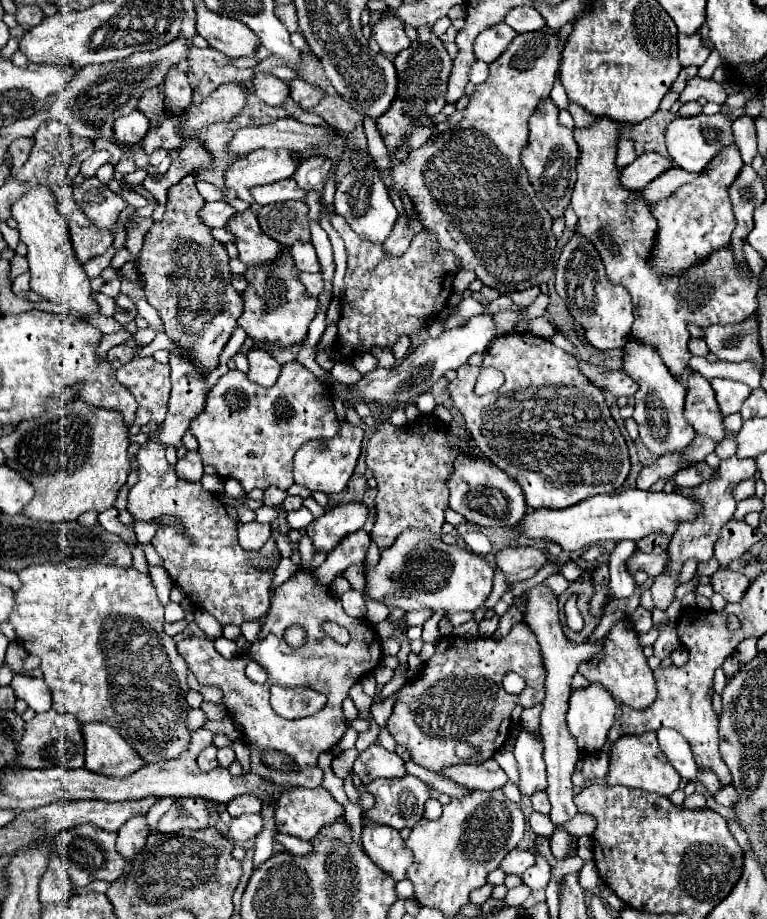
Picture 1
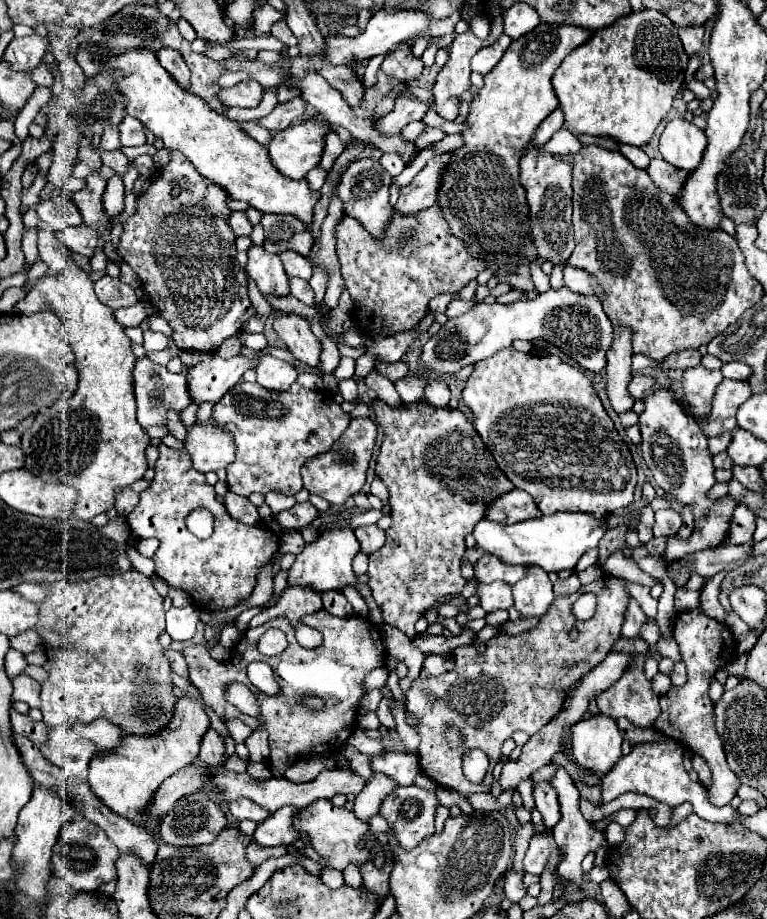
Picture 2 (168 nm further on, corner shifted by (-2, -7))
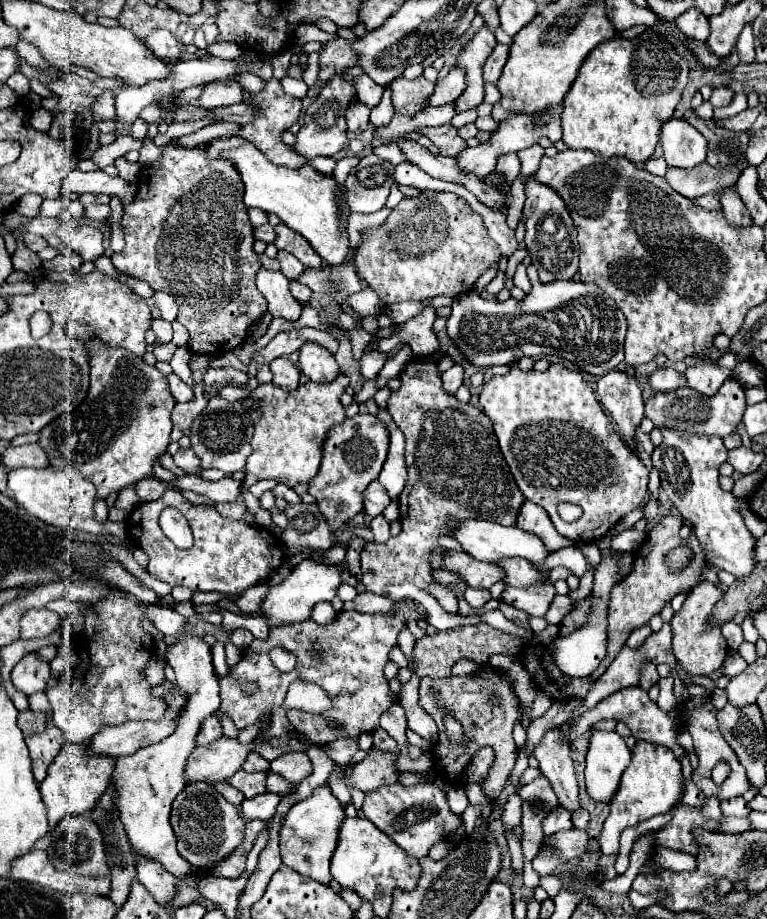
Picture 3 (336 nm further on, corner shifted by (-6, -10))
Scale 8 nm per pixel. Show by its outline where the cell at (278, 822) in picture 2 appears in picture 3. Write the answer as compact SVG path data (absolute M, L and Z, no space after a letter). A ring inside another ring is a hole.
M320 786L312 792L310 798L294 804L290 812L286 814L280 830L280 854L282 862L294 870L298 870L302 876L314 878L322 884L328 884L332 880L330 866L328 866L328 852L332 858L332 852L336 848L338 840L338 826L344 818L344 806L334 798L330 788Z

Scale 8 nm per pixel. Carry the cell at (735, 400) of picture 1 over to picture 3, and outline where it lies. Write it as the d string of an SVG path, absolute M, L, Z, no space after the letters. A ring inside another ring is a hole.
M728 378L722 384L722 388L718 390L718 394L714 394L710 398L684 386L670 394L654 394L646 402L646 416L654 422L656 428L666 426L666 428L682 430L682 432L692 432L692 434L700 434L700 436L718 436L718 438L724 438L724 436L736 432L744 410L746 410L744 388L734 378Z

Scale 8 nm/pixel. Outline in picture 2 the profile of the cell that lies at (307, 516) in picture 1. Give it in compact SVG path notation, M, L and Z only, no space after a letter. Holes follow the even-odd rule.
M372 509L372 511L366 511L366 513L354 515L354 519L352 519L350 527L352 527L352 529L356 529L358 525L368 525L368 523L378 523L378 519L382 519L384 515L388 515L388 511L384 511L384 509L380 509L380 511Z

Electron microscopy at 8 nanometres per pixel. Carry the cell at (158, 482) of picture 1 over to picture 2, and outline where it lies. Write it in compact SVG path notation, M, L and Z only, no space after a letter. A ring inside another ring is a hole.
M162 443L154 471L156 477L150 489L140 493L140 503L126 517L136 539L160 539L160 547L152 557L156 565L154 573L170 587L188 591L194 603L204 609L220 611L244 603L256 585L258 571L280 551L280 535L266 523L244 525L232 519L226 507L216 501L214 487L206 483L206 475L194 469L188 451L172 449ZM198 507L204 507L214 515L214 533L208 539L194 537L184 523L186 515Z

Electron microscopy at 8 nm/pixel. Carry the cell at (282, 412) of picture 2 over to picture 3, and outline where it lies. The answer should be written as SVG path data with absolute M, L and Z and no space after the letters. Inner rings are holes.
M338 376L330 384L300 384L296 390L286 392L274 384L260 384L250 396L242 398L250 420L254 422L252 454L246 460L242 486L250 488L260 480L276 480L294 488L300 482L310 482L320 466L324 454L324 440L332 426L346 420L340 396L348 388L348 376Z

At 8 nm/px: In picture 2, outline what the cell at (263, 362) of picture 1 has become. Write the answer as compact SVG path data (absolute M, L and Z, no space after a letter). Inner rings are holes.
M264 355L256 367L256 375L258 375L258 383L264 389L286 391L296 381L298 371L286 361L280 361L272 355Z

